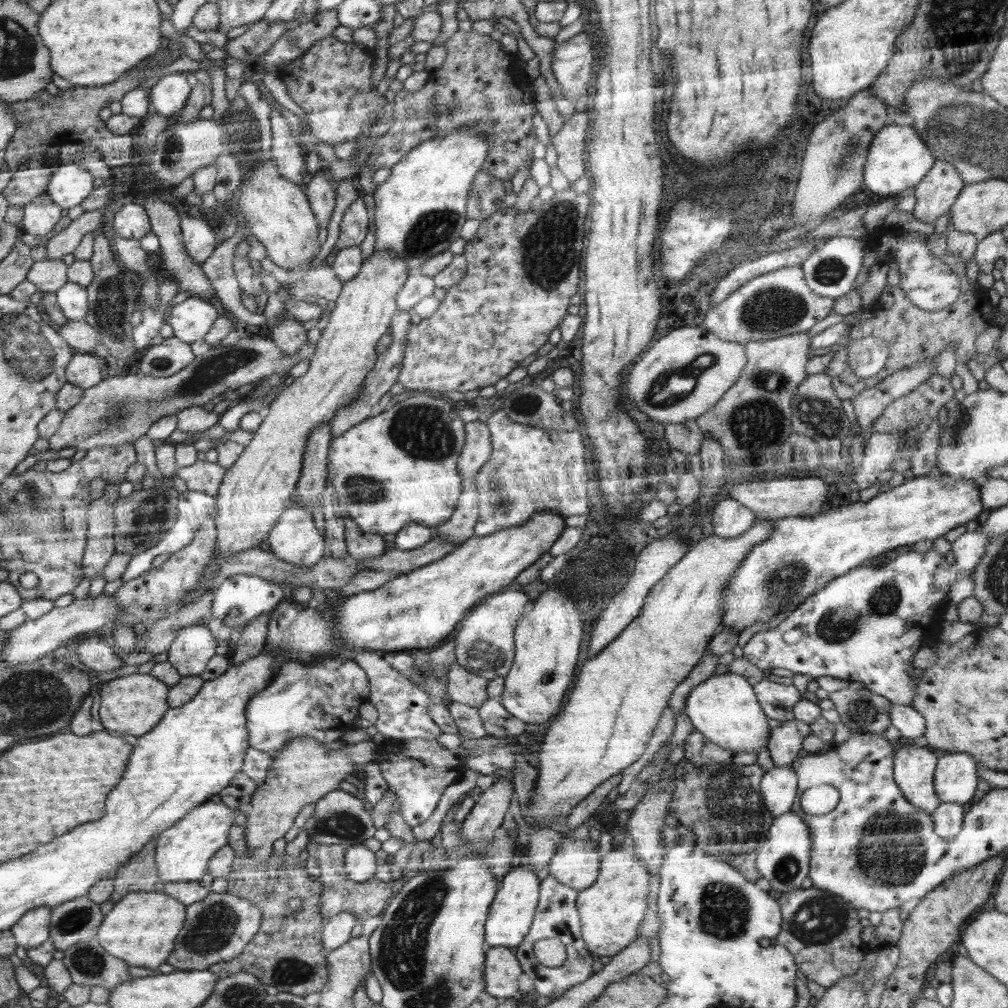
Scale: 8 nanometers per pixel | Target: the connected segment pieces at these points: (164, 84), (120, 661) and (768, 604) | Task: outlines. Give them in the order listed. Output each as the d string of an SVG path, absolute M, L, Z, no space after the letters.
M186 72L161 74L149 85L150 102L158 114L174 117L186 104L191 93L190 85L186 81Z
M89 635L82 639L76 652L78 652L78 658L82 664L101 673L118 670L118 668L130 661L129 658L115 655L112 648Z
M934 467L927 475L906 480L896 488L878 493L872 499L856 501L848 506L838 506L836 510L827 505L821 513L812 517L786 517L773 521L771 537L757 544L738 567L729 580L723 599L724 626L742 632L755 622L764 622L764 630L778 611L790 611L805 602L807 596L824 588L837 576L842 576L853 568L867 564L874 556L880 556L898 546L914 545L920 540L934 540L942 537L950 529L975 520L982 512L983 504L979 483L974 480L952 480L950 475Z

